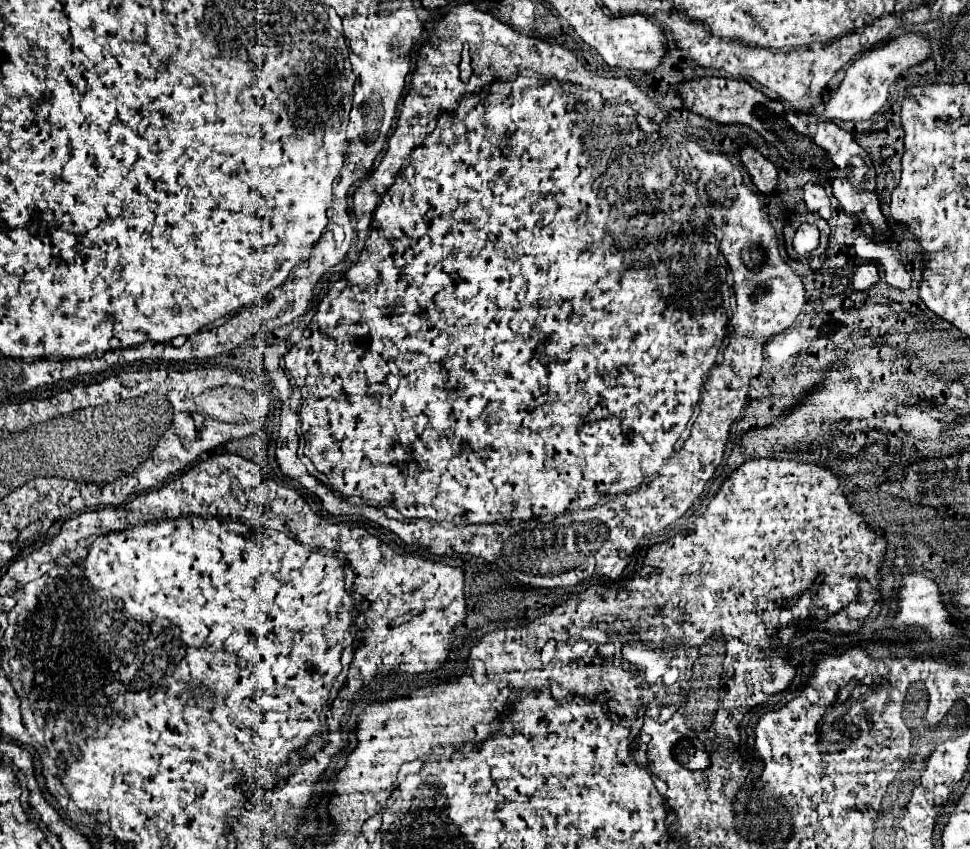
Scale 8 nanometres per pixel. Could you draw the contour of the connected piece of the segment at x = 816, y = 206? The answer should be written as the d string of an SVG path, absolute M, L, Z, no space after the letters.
M806 182L802 190L804 190L804 202L806 202L808 212L818 212L824 220L828 220L830 218L830 198L824 186L816 182Z

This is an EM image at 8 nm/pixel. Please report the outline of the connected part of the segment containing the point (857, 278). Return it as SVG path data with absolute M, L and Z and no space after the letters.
M864 264L854 272L854 280L852 286L854 290L868 290L870 286L874 286L878 282L878 270L874 264Z

